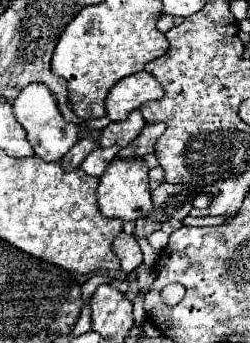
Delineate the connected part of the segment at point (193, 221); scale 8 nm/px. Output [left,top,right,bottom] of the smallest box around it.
[182,215,228,226]

